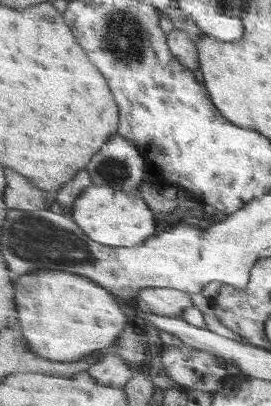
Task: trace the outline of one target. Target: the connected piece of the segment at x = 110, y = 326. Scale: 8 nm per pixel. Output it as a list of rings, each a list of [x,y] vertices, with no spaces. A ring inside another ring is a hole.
[[[48,271],[48,273],[26,275],[26,279],[20,279],[20,281],[18,281],[18,309],[20,309],[20,321],[22,321],[22,325],[24,325],[24,329],[19,330],[24,331],[26,339],[30,341],[32,351],[34,351],[34,353],[38,353],[38,355],[42,355],[42,357],[45,357],[46,359],[52,359],[52,361],[78,362],[87,359],[94,353],[109,351],[110,349],[116,347],[122,333],[129,330],[128,314],[122,313],[122,309],[120,309],[120,305],[118,305],[118,301],[116,301],[116,297],[114,297],[112,292],[108,291],[108,289],[105,289],[104,287],[101,287],[101,285],[98,285],[94,279],[90,279],[86,276],[82,277],[82,275],[68,271],[66,271],[66,273],[62,273],[62,271]]]

